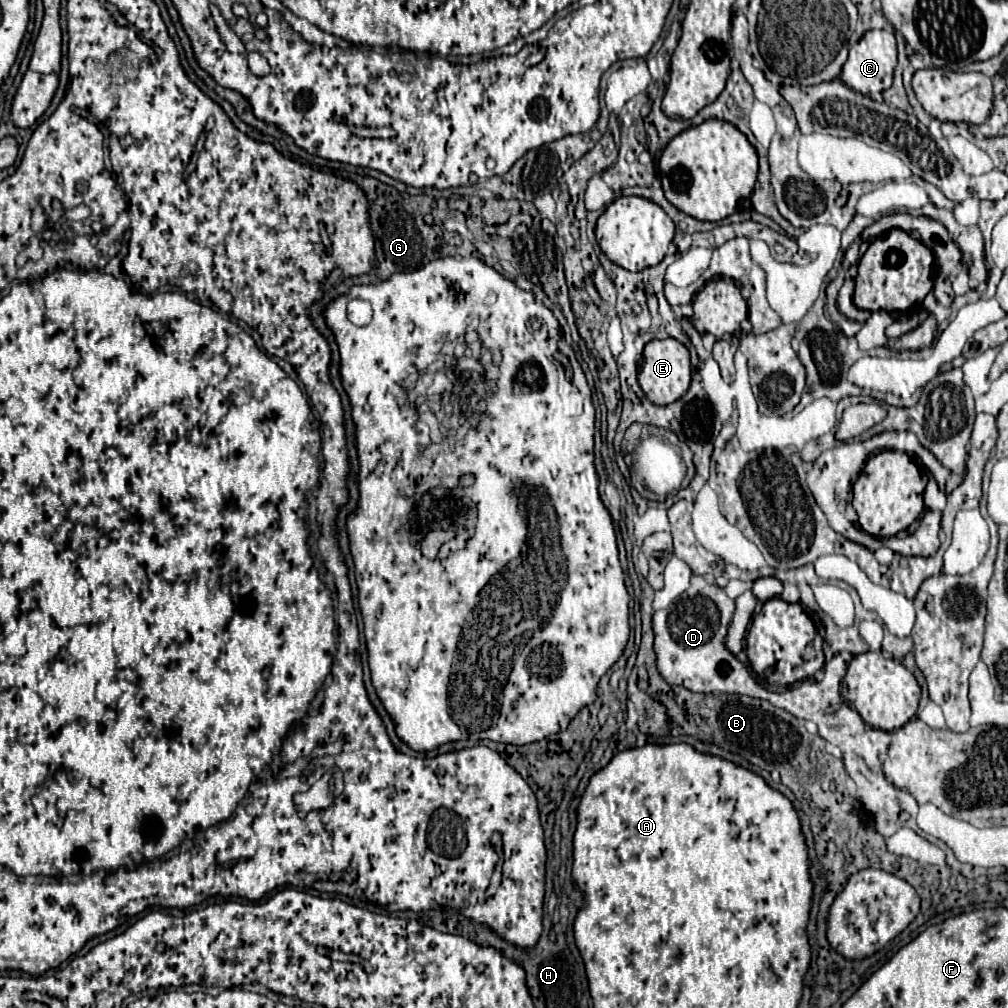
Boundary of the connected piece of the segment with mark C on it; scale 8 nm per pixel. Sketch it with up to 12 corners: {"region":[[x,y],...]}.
{"region":[[870,29],[840,79],[882,102],[896,65],[894,33]]}

